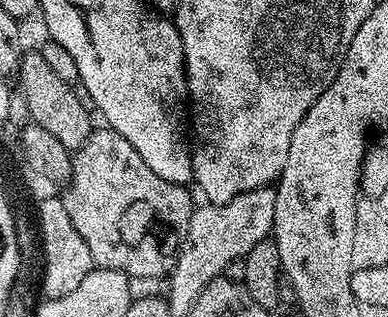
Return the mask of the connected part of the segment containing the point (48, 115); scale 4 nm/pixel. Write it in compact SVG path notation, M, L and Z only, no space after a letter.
M31 52L28 58L26 55L17 71L18 78L19 86L23 89L23 98L31 109L30 121L34 125L45 128L45 132L57 136L57 140L61 140L61 144L65 144L65 148L72 152L78 150L81 144L85 144L93 129L93 114L86 111L77 100L73 86L65 84L65 80L60 80L49 69L45 56L37 52Z

